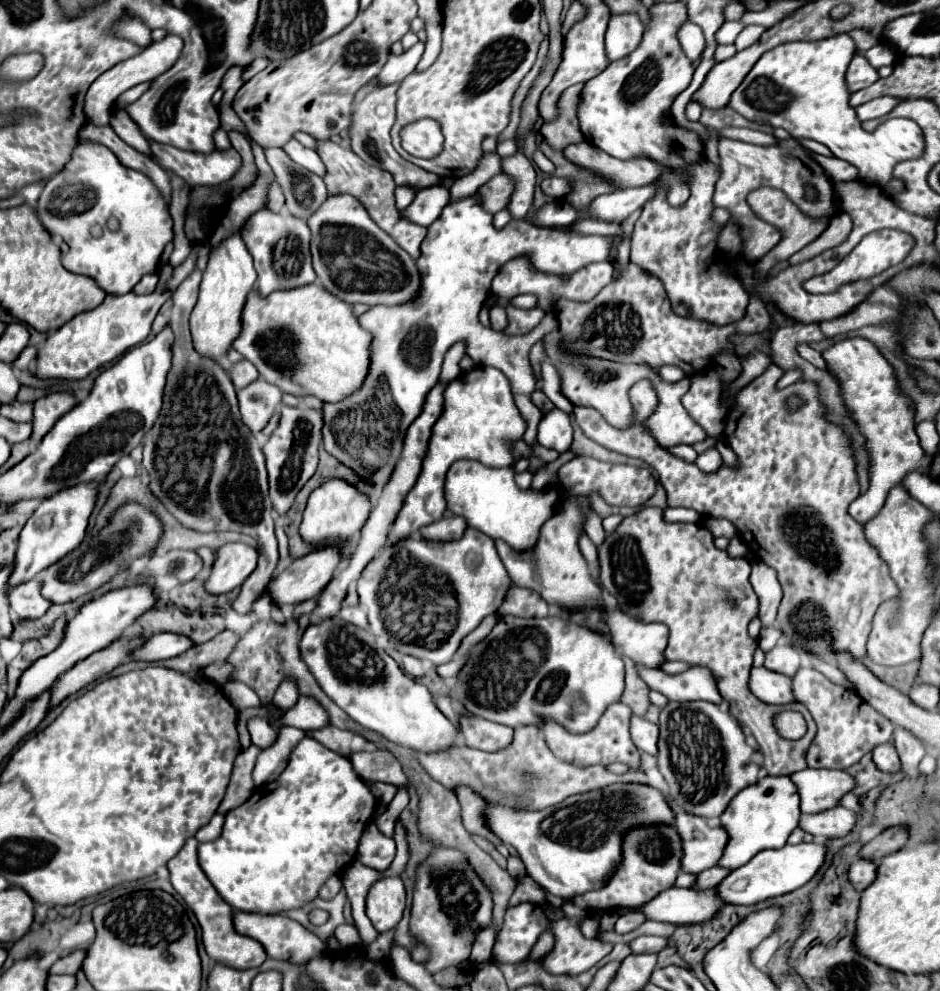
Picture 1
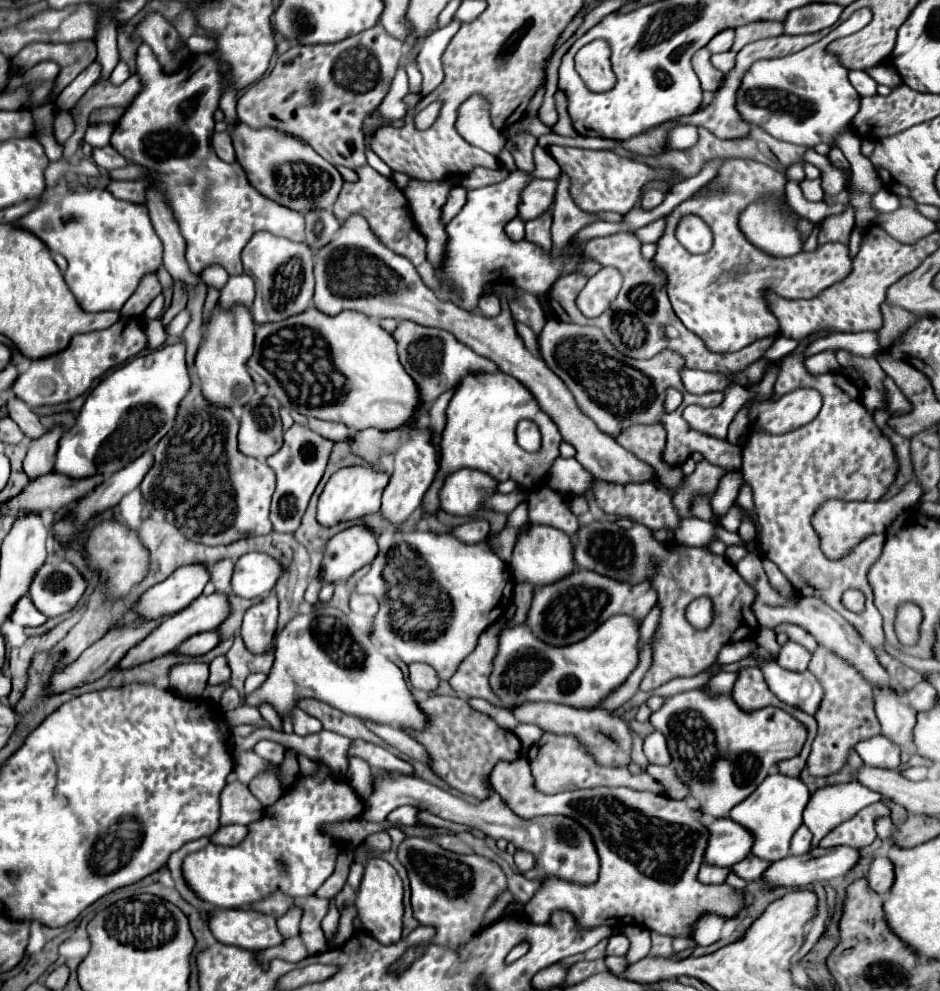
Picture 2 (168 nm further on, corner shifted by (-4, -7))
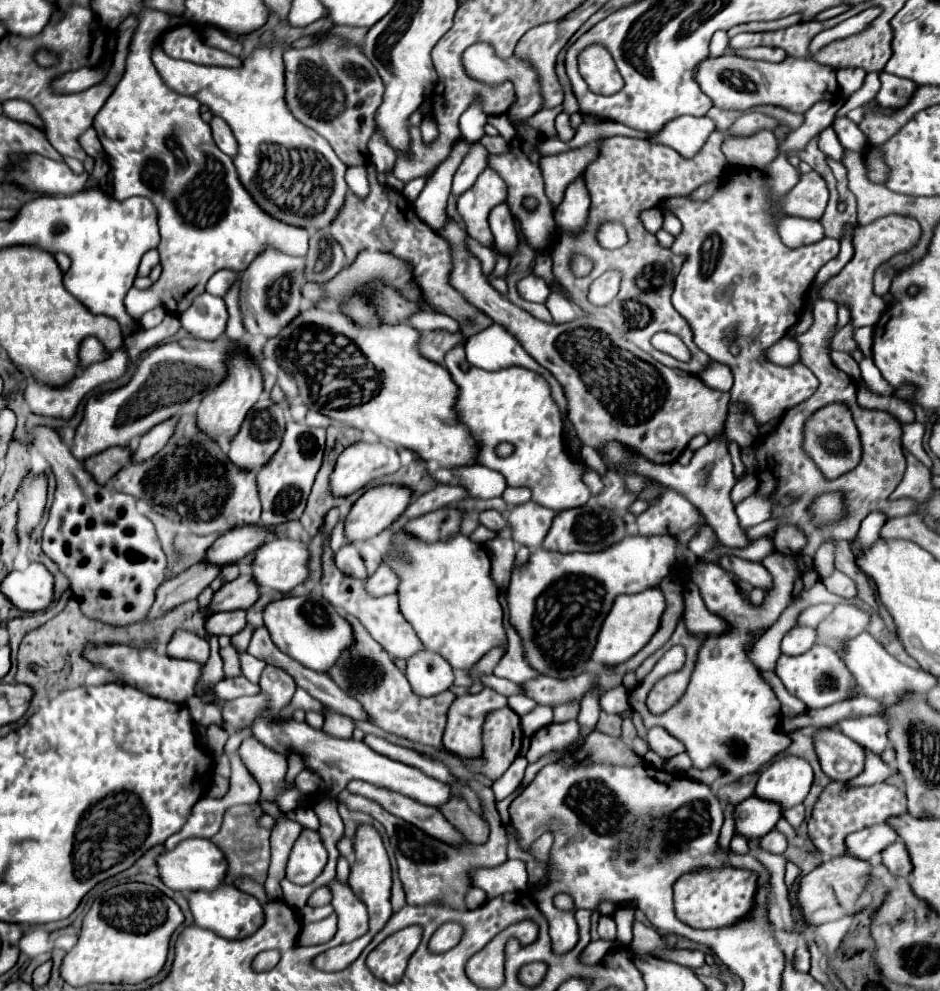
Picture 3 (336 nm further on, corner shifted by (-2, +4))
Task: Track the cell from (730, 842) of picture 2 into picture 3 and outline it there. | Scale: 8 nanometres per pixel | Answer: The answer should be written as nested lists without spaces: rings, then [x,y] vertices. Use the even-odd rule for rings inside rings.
[[[756,796],[734,806],[734,834],[742,834],[746,840],[762,838],[776,826],[778,820],[780,808]]]

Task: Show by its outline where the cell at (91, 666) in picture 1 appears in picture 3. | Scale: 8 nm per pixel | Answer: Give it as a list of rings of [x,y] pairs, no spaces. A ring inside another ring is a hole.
[[[242,574],[236,580],[224,584],[220,590],[214,592],[206,614],[248,610],[256,600],[258,600],[258,586],[254,584],[250,574]]]

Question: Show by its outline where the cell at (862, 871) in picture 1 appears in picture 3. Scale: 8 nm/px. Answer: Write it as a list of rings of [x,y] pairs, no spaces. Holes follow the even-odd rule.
[[[900,840],[896,844],[890,844],[888,848],[884,848],[884,852],[882,852],[882,864],[894,876],[908,876],[910,870],[912,870],[906,846]]]

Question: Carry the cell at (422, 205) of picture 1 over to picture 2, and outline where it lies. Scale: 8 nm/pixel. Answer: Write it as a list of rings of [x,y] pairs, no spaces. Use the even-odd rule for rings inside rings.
[[[456,185],[456,187],[452,187],[452,191],[450,191],[450,195],[448,195],[448,201],[446,201],[446,207],[444,207],[444,213],[442,215],[446,215],[446,221],[450,221],[462,207],[464,207],[464,203],[466,203],[466,189],[462,187],[462,185]]]

